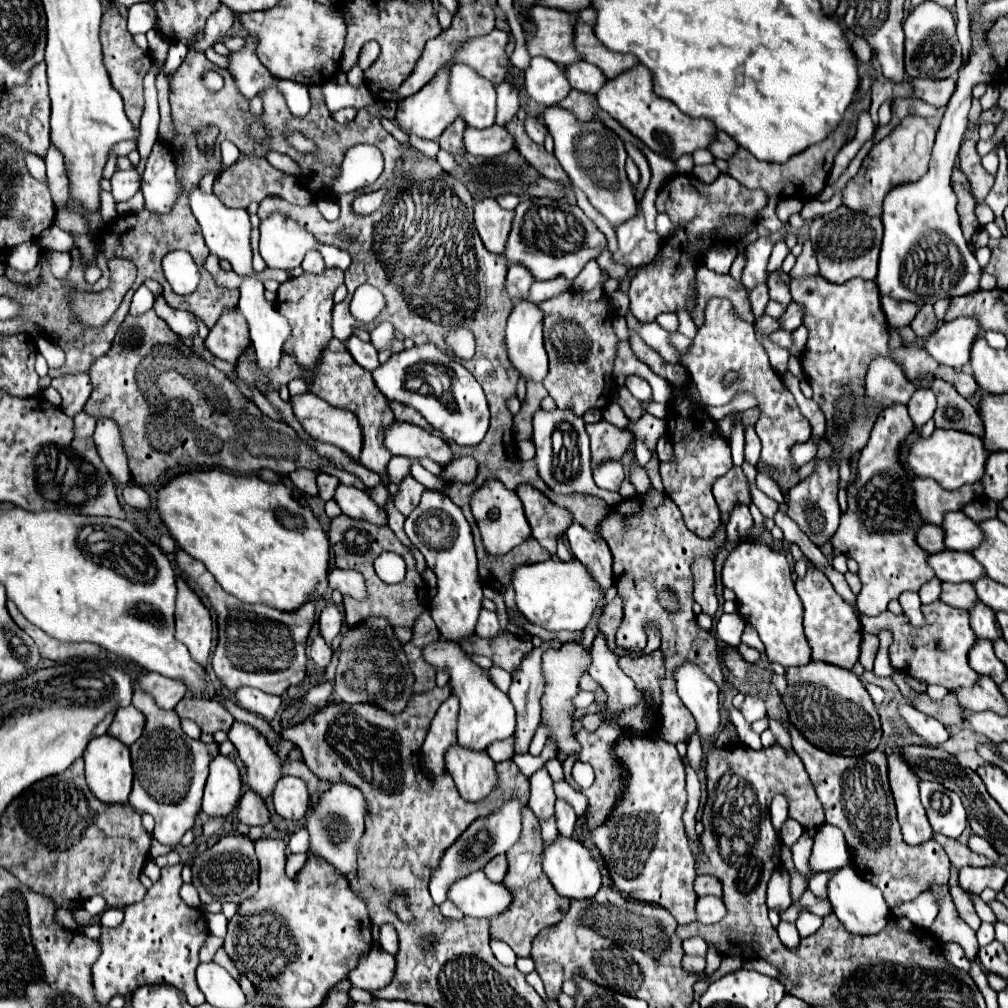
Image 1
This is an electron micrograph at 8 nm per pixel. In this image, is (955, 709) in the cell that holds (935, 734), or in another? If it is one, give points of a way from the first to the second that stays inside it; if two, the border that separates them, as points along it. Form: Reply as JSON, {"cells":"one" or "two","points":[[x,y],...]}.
{"cells":"two","points":[[907,702],[911,706],[918,708],[923,714],[936,718],[946,727]]}

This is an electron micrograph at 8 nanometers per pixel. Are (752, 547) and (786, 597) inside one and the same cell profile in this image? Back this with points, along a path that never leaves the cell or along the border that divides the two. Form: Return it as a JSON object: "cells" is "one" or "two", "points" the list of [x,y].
{"cells":"one","points":[[784,593]]}

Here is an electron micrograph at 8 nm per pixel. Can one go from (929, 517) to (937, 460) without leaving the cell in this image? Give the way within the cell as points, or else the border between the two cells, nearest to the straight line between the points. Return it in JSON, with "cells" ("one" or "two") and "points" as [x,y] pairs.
{"cells":"two","points":[[916,477],[932,478],[945,490],[956,490],[965,484],[978,483]]}

